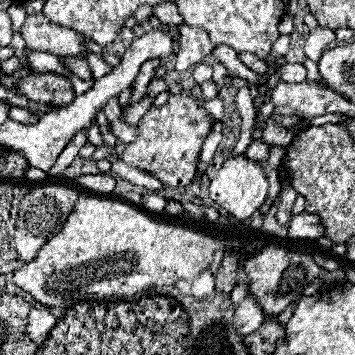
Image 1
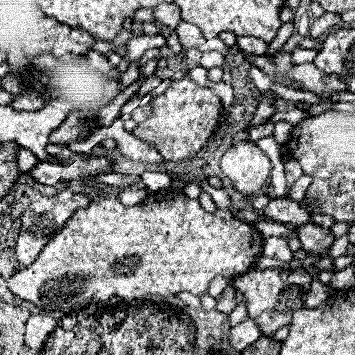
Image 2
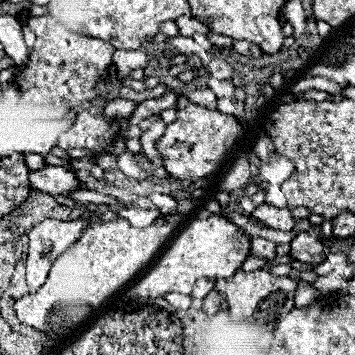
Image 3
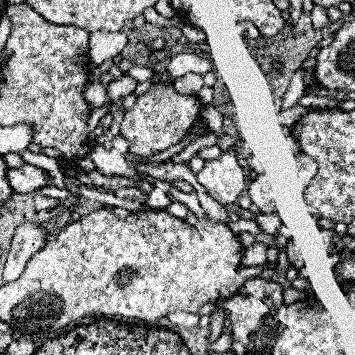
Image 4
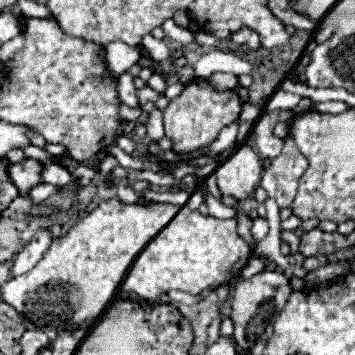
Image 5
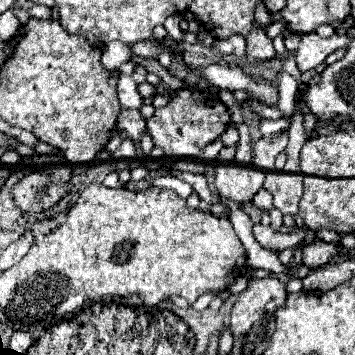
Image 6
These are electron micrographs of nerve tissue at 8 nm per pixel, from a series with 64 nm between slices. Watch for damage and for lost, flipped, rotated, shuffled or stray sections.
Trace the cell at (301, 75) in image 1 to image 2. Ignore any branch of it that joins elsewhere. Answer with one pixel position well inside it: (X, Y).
(301, 56)

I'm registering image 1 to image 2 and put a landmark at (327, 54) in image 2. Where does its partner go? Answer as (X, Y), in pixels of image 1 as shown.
(320, 72)

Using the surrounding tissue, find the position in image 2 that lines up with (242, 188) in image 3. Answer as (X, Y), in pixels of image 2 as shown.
(259, 191)

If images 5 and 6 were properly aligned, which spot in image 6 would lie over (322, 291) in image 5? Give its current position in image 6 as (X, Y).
(325, 294)

